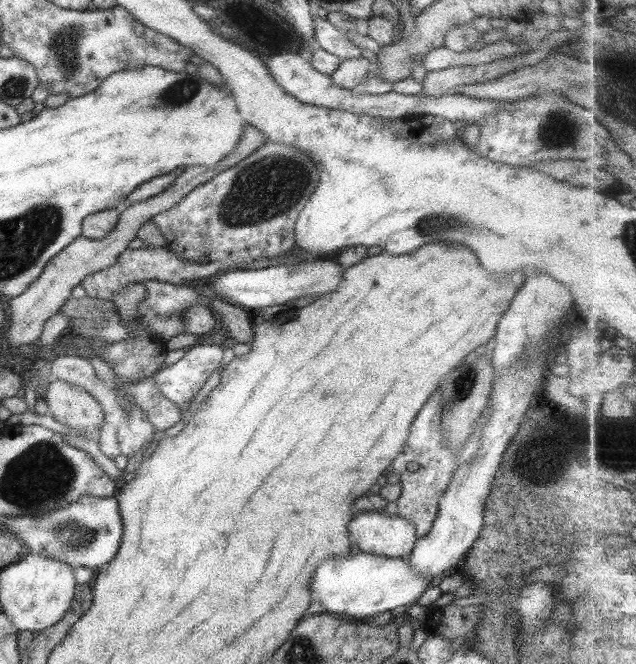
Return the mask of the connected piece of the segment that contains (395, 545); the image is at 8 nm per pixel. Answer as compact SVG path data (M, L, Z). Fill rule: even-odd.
M384 511L359 512L347 523L350 546L365 554L384 556L387 558L407 557L414 543L418 540L413 523L400 516L389 517Z

